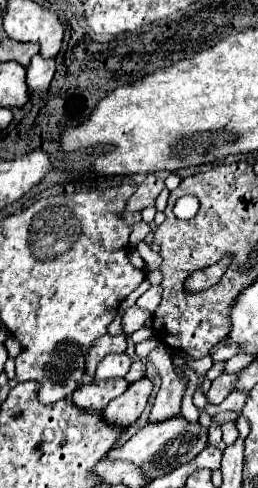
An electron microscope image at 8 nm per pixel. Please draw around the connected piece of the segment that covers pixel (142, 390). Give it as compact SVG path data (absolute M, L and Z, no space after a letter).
M148 377L132 383L124 395L108 403L108 407L102 413L104 423L108 423L110 427L118 427L118 429L130 427L144 411L150 391L152 391L152 381Z

